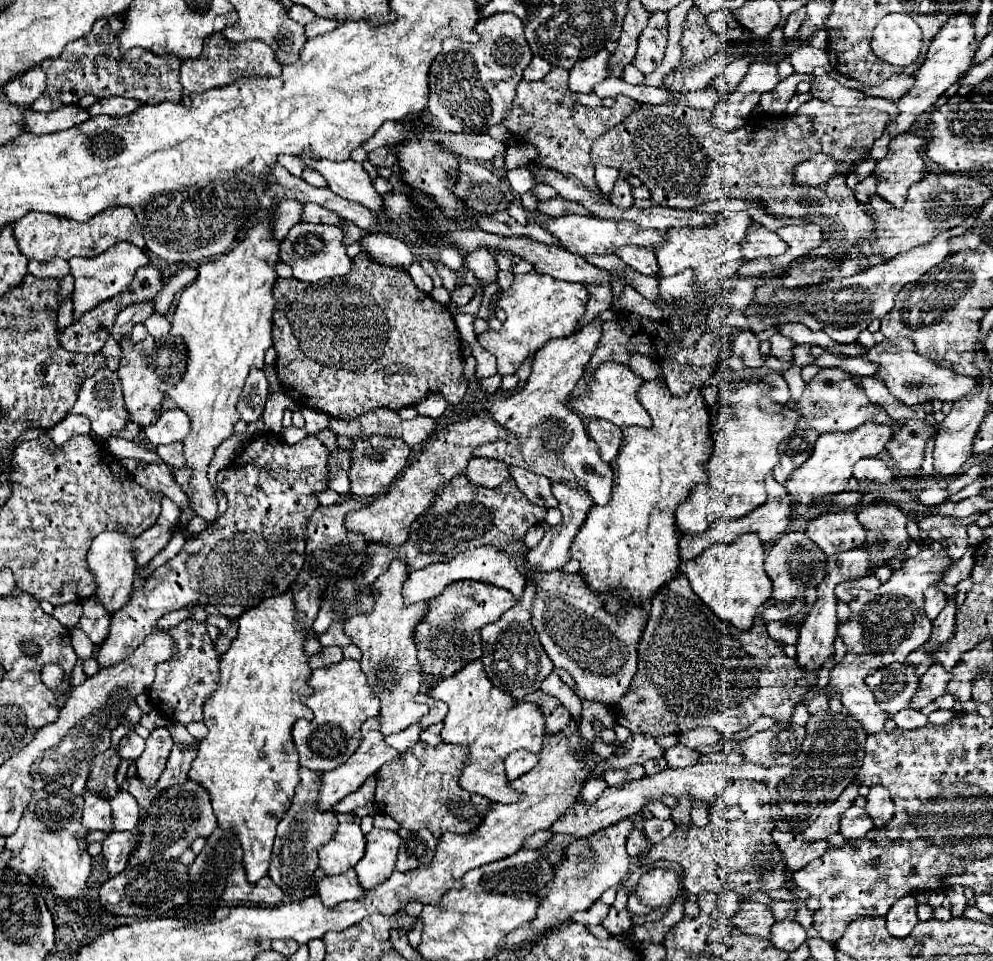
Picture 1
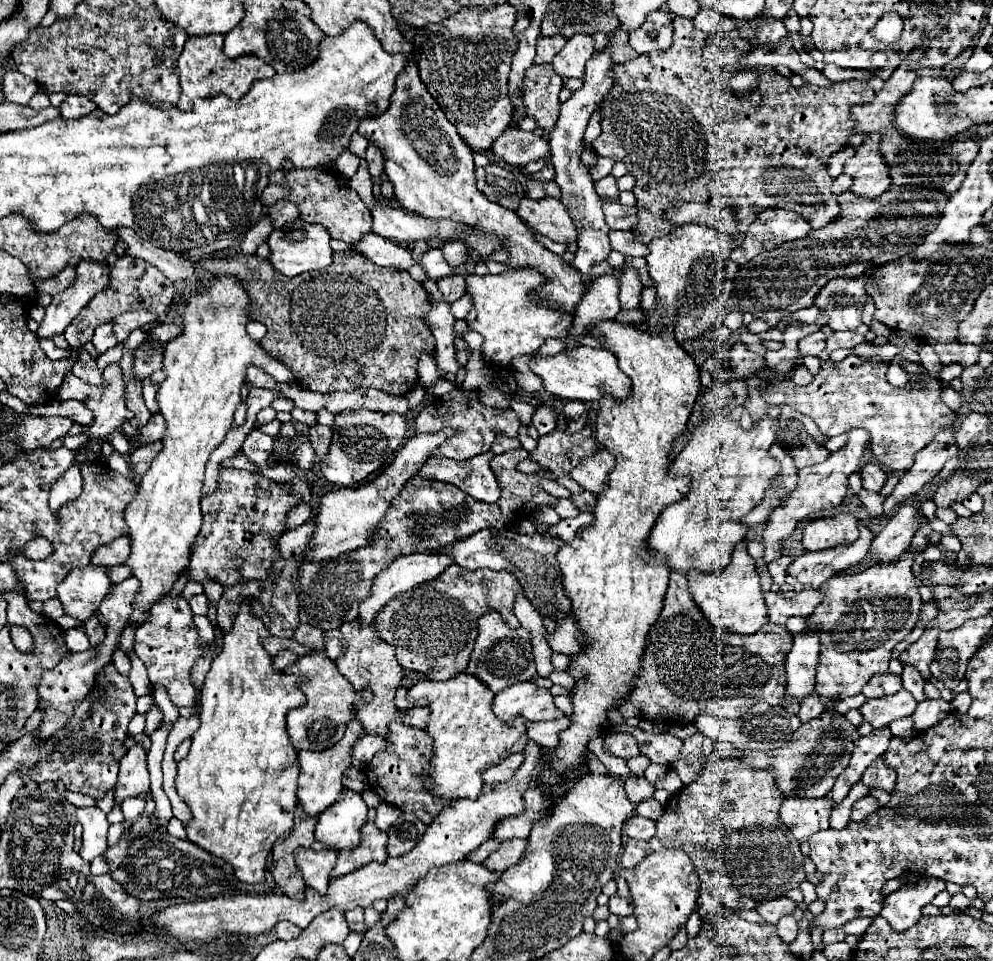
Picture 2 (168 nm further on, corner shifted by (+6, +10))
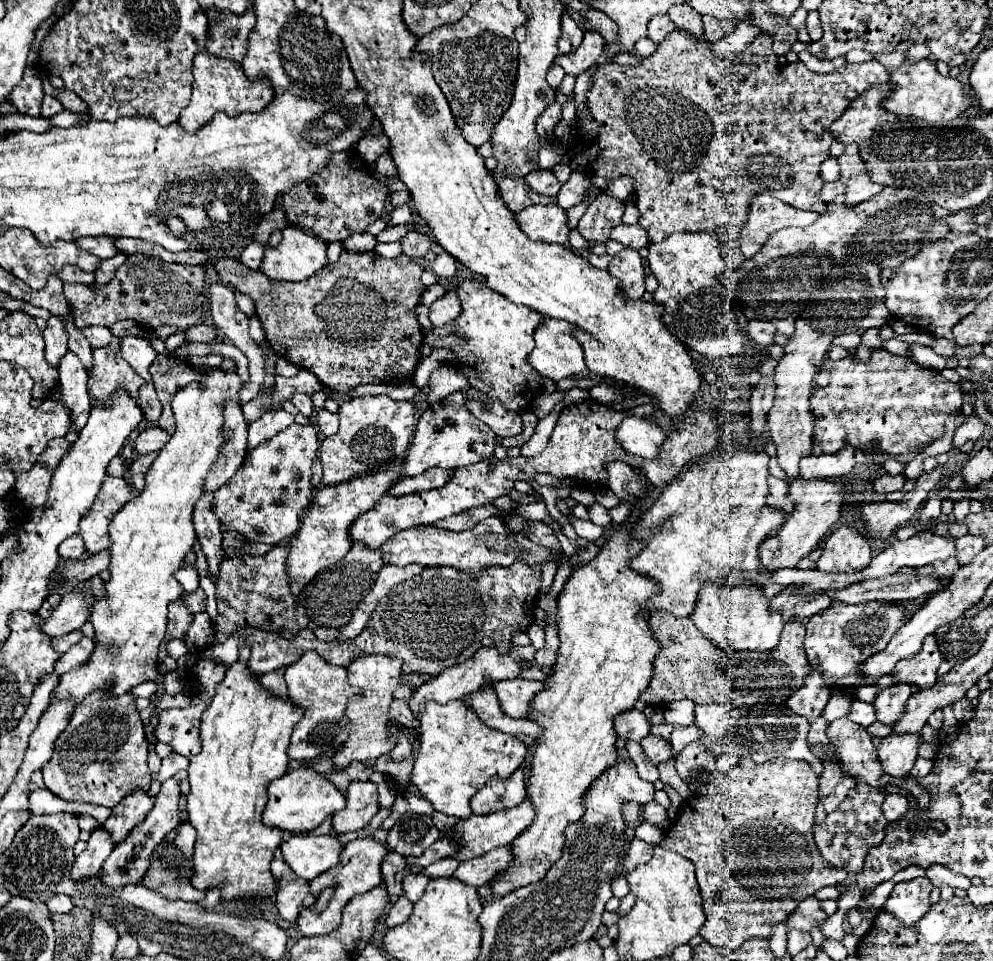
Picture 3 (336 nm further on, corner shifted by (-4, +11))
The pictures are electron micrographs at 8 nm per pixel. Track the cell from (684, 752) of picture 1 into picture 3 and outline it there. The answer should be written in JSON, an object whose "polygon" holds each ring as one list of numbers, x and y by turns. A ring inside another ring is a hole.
{"polygon":[[648,735,648,739,644,739,644,749,646,749,646,755,652,763,662,763,662,761,668,761,672,759,672,747,668,743,668,739,664,737,654,737,654,735]]}

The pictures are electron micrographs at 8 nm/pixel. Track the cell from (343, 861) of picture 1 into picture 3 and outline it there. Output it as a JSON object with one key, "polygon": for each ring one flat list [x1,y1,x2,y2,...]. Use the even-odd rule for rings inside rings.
{"polygon":[[352,781,346,789,346,809,332,817,334,833,358,833,378,813,378,791,370,781]]}

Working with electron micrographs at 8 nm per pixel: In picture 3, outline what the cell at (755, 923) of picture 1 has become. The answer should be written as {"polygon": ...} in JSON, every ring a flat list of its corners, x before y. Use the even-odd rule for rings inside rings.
{"polygon":[[806,897,798,903,798,907,786,917,786,929,802,929,810,931,814,925,822,925,828,915,820,909,820,901,814,897]]}

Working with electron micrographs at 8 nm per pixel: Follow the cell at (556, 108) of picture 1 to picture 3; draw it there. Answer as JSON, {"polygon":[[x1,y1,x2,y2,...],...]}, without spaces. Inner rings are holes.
{"polygon":[[552,65,550,67,550,71,548,71,548,75,546,75,546,81,548,81,548,85,556,91,558,87,560,87,560,83,562,83,562,79,564,79,564,71,562,71,562,67,558,67,558,65]]}

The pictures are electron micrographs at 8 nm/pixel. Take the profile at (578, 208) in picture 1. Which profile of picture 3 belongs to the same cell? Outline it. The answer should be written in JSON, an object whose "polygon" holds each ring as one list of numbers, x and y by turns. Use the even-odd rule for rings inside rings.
{"polygon":[[544,169,528,173,524,179,542,197,556,197,560,187,562,187,562,183,554,177,554,173,552,171,544,171]]}

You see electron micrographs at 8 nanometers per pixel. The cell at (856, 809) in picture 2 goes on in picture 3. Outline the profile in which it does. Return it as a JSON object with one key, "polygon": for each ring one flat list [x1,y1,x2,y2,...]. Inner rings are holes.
{"polygon":[[886,793,886,799,882,803,882,811,884,811,884,817,888,821,904,819,904,815,908,811,906,795,902,795,902,793]]}

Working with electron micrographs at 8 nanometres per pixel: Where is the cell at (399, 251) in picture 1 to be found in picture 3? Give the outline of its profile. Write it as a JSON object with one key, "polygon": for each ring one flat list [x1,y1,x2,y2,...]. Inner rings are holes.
{"polygon":[[438,251,438,257,434,261,426,261,424,257,412,257,412,261,428,271,434,271,438,277,454,277,458,271,458,261,446,251]]}

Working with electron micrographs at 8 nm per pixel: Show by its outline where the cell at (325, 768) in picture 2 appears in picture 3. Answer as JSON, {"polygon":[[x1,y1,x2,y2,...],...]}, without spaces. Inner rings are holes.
{"polygon":[[306,765,288,771,286,775,274,779,268,785,268,803,262,819,266,825,280,827,282,831,310,831,324,823,326,817,342,811,344,807,346,807,344,793,338,791,324,775]]}

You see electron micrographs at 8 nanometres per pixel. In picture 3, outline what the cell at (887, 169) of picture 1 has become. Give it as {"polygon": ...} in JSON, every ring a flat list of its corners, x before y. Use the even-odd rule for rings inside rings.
{"polygon":[[856,143,848,145,846,153,840,155,838,161,840,161,840,181,844,181,848,187,844,203,858,205,858,203,862,203,862,201,884,191,884,187,874,183,870,173,866,171]]}

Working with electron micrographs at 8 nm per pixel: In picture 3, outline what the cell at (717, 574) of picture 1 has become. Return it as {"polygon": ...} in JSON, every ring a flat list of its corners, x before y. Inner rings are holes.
{"polygon":[[740,581,732,587,722,583,704,585,690,617,694,625,704,633,704,637,716,643,716,647,724,651,772,649,776,647,782,625,784,625,780,611,770,607,770,599,766,597,766,593,756,583,748,583,748,581]]}

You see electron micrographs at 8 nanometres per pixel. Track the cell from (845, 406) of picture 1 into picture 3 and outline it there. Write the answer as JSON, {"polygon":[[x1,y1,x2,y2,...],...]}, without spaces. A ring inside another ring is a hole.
{"polygon":[[874,349,868,363,862,363,856,353,846,355,840,361,826,361,830,383,826,387,814,387,810,395,810,411,814,415,814,439,824,453,836,453,846,445,858,445,864,451,876,449,890,457,910,463,930,443,944,435,944,425,960,415,962,391,958,383,950,383,936,369,926,369,908,357,888,353,886,349]]}

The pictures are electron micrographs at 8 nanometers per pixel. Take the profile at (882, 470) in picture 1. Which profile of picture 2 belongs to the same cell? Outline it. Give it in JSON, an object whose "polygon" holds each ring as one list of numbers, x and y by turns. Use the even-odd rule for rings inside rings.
{"polygon":[[866,464,862,470,860,470,860,476,862,476,862,484,866,490,870,492,880,492,884,482,886,482,886,472,878,466,878,464]]}

